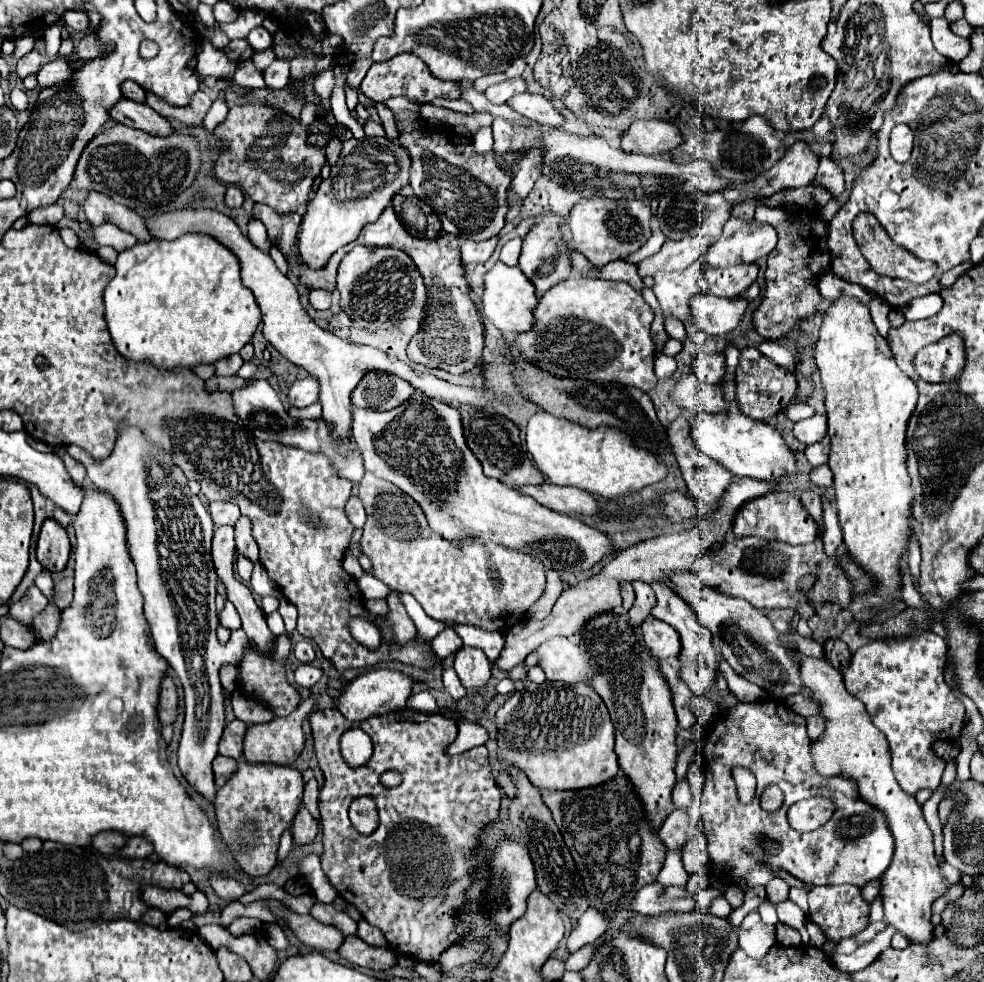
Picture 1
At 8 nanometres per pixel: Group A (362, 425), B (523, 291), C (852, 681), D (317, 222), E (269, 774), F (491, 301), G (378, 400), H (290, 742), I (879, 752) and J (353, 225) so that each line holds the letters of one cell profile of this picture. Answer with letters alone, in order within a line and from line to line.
A
B F
C
D J
E
G
H
I

